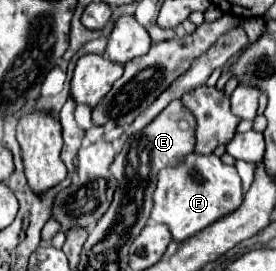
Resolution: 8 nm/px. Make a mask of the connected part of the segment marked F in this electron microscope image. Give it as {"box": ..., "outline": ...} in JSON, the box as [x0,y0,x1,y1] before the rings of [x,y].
{"box":[150,152,244,242],"outline":[[[192,152],[176,166],[168,166],[158,174],[158,186],[154,190],[154,208],[150,218],[158,224],[166,224],[172,238],[182,242],[206,226],[214,224],[222,216],[234,212],[244,198],[242,182],[234,166],[224,164],[218,156],[202,156]]]}

